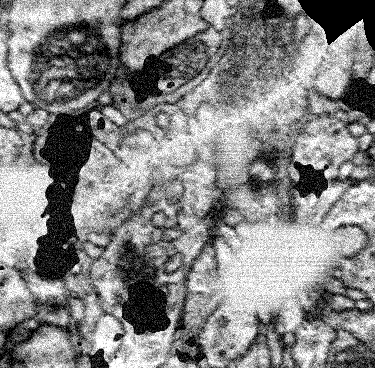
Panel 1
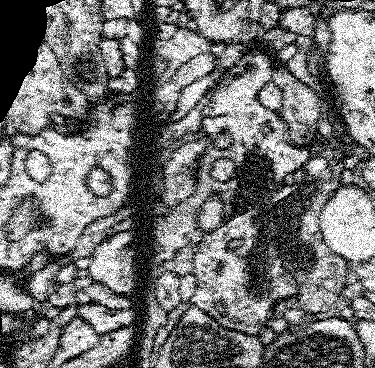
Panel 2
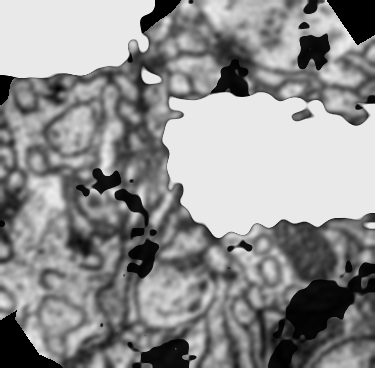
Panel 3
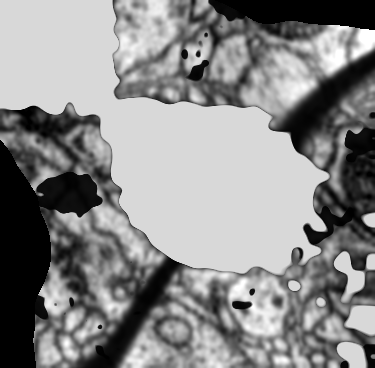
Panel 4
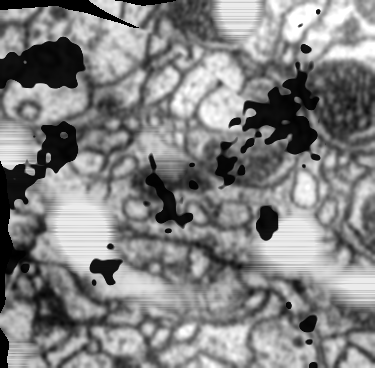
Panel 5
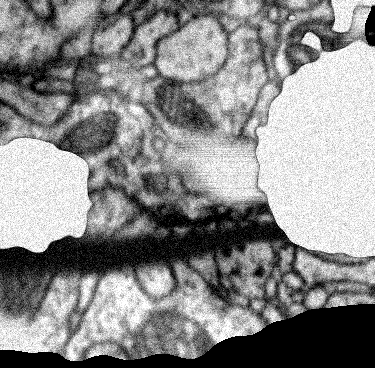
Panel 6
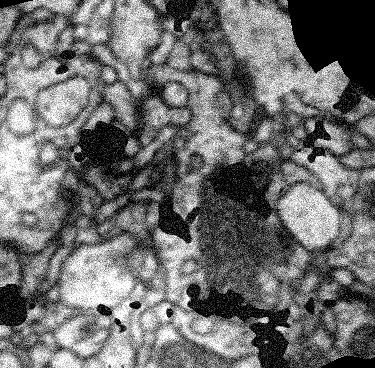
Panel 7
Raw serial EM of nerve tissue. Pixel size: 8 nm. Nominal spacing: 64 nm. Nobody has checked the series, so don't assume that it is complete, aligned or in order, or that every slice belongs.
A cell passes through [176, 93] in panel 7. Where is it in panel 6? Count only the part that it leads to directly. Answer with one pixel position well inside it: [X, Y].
[49, 109]

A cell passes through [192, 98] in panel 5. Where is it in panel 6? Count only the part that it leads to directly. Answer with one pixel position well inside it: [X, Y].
[141, 52]

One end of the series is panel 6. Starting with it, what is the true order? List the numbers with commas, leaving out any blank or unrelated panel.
6, 1, 5, 4, 2, 3, 7

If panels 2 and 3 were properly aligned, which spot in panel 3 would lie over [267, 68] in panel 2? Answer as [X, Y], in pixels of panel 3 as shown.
[164, 59]

